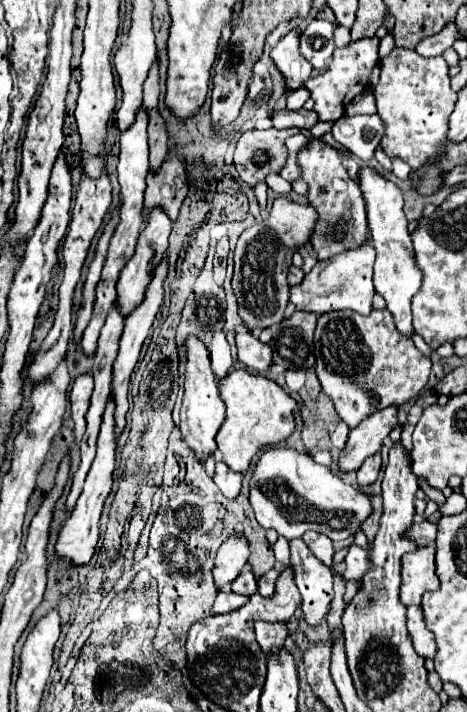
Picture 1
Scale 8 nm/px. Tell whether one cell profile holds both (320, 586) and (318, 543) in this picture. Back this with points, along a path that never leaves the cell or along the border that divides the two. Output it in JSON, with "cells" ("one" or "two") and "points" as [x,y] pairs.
{"cells":"two","points":[[302,537],[308,548],[312,551],[312,554],[321,563],[331,567]]}

